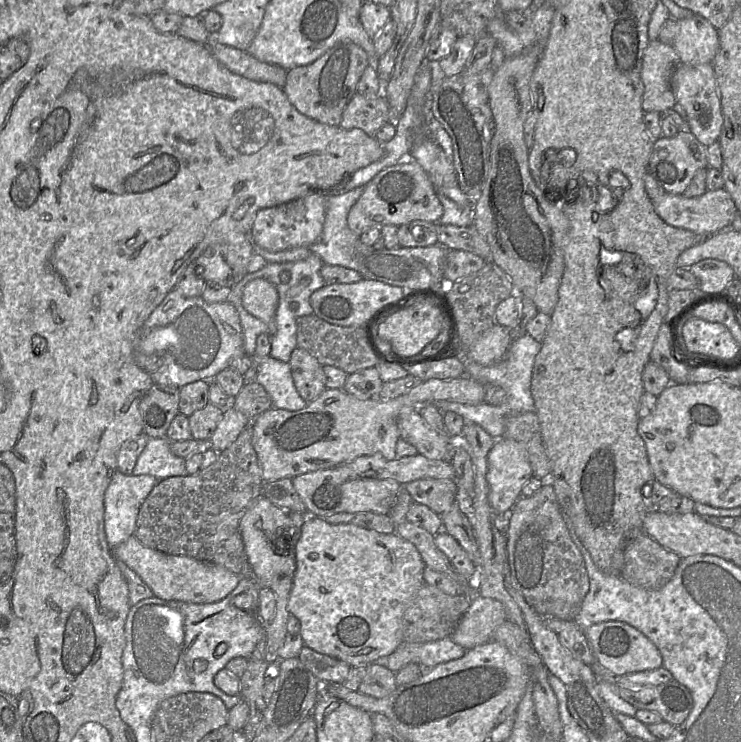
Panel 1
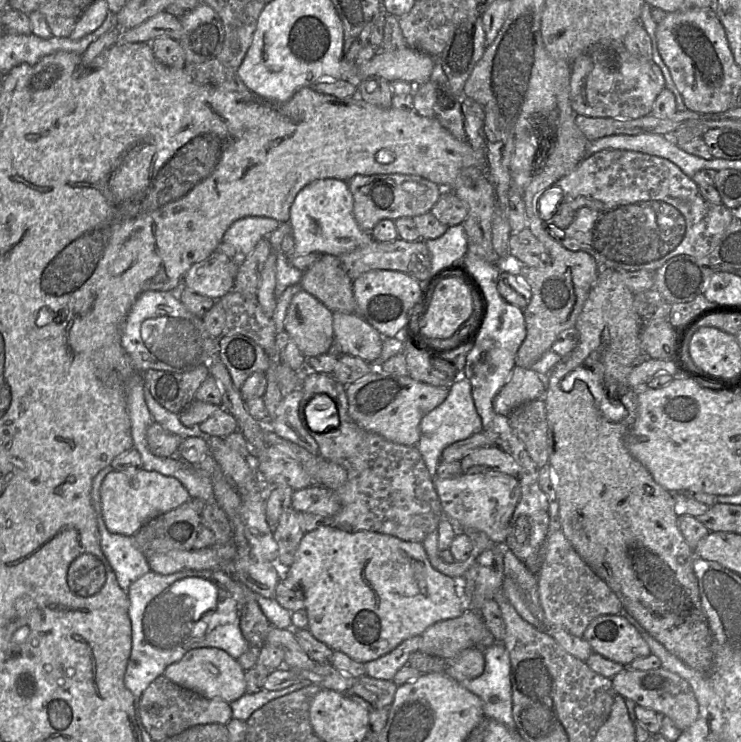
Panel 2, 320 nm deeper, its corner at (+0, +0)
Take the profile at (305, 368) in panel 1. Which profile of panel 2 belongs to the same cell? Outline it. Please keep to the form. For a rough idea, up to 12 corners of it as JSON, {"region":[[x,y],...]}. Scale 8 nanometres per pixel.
{"region":[[305,370],[339,425],[310,431],[341,465],[331,525],[421,543],[444,512],[416,446],[349,415],[346,386]]}

